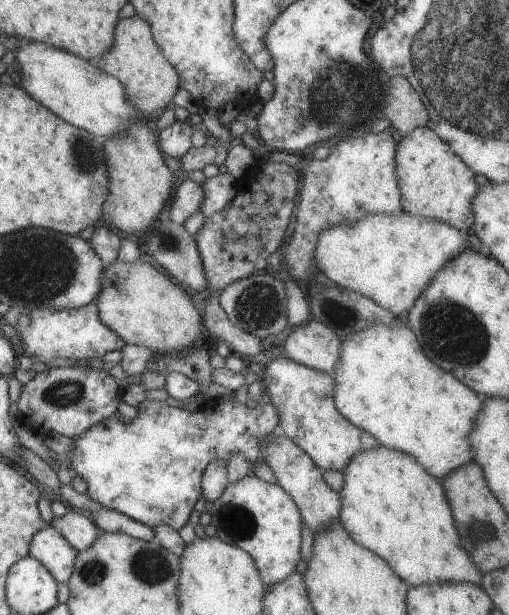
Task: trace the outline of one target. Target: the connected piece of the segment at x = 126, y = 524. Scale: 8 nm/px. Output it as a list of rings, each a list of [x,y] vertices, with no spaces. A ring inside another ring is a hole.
[[[98,507],[98,510],[92,511],[91,514],[89,514],[89,517],[100,531],[107,533],[124,533],[136,540],[154,540],[153,530],[149,526],[132,520],[115,510]]]

